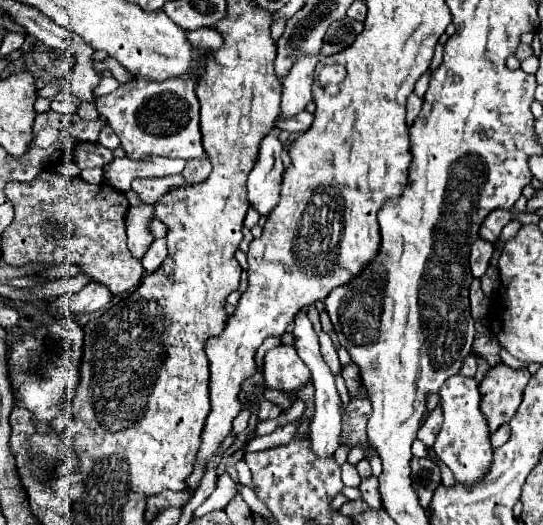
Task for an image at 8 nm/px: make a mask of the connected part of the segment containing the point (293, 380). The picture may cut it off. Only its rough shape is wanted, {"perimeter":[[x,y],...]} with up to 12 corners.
{"perimeter":[[293,346],[265,354],[267,388],[297,392],[311,380]]}

